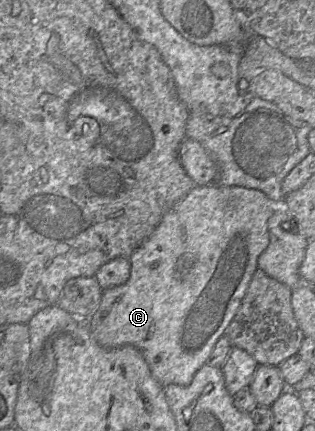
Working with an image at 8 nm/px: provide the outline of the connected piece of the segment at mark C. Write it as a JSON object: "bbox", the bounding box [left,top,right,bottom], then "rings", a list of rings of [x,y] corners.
{"bbox":[83,184,288,387],"rings":[[[218,184],[195,186],[163,216],[153,233],[132,253],[129,258],[130,277],[127,282],[103,290],[101,302],[97,310],[87,320],[83,320],[93,339],[105,348],[116,348],[125,345],[132,345],[138,348],[142,352],[153,377],[163,387],[170,384],[190,385],[196,372],[207,363],[214,346],[219,338],[224,335],[226,328],[241,306],[251,279],[258,269],[258,258],[269,245],[268,220],[277,209],[288,209],[285,199],[272,201],[265,193],[257,189]]]}

